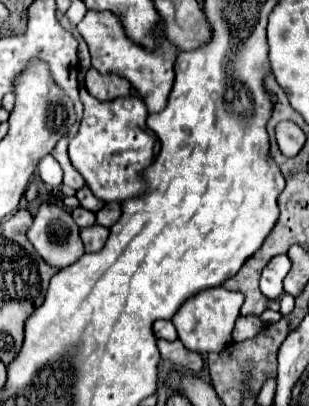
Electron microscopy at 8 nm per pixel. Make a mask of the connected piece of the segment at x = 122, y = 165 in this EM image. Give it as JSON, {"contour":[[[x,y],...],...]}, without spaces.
{"contour":[[[80,90],[80,98],[84,104],[84,118],[78,134],[70,140],[68,152],[72,166],[82,174],[92,194],[104,202],[124,202],[140,196],[148,188],[142,174],[160,152],[158,136],[146,126],[146,104],[138,96],[98,102],[86,90]]]}

